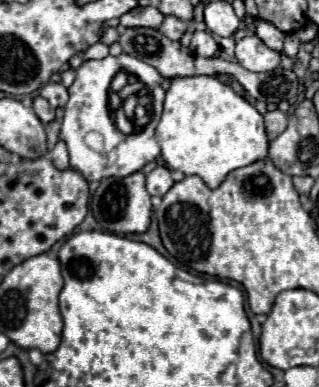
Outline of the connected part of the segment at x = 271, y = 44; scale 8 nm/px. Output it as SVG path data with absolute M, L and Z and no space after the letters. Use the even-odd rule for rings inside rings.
M256 16L256 18L254 18L254 28L256 28L256 30L254 30L256 36L258 36L258 38L268 46L268 48L282 52L284 34L282 34L282 32L272 24L272 22L268 22L268 20Z

